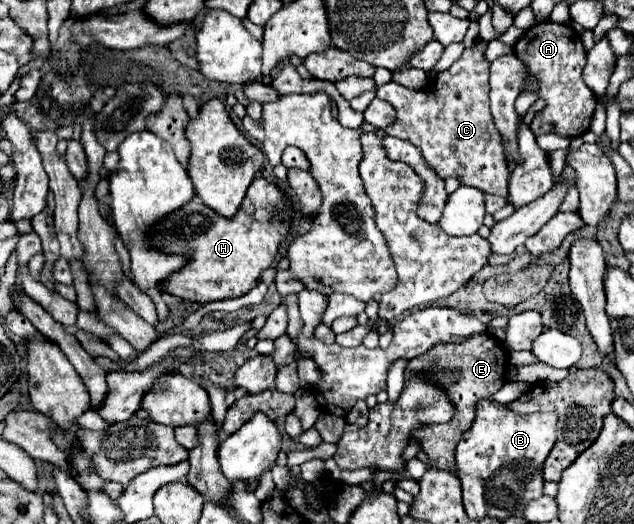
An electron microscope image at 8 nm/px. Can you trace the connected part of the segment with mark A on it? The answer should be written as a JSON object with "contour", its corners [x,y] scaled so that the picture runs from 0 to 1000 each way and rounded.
{"contour":[[[853,42],[822,69],[822,76],[812,84],[812,103],[819,107],[819,115],[825,115],[825,122],[831,122],[834,137],[847,145],[853,160],[847,179],[863,195],[863,202],[844,218],[838,252],[844,260],[872,252],[891,263],[923,256],[929,248],[942,187],[916,149],[916,137],[923,130],[923,92],[916,69],[894,46]]]}

